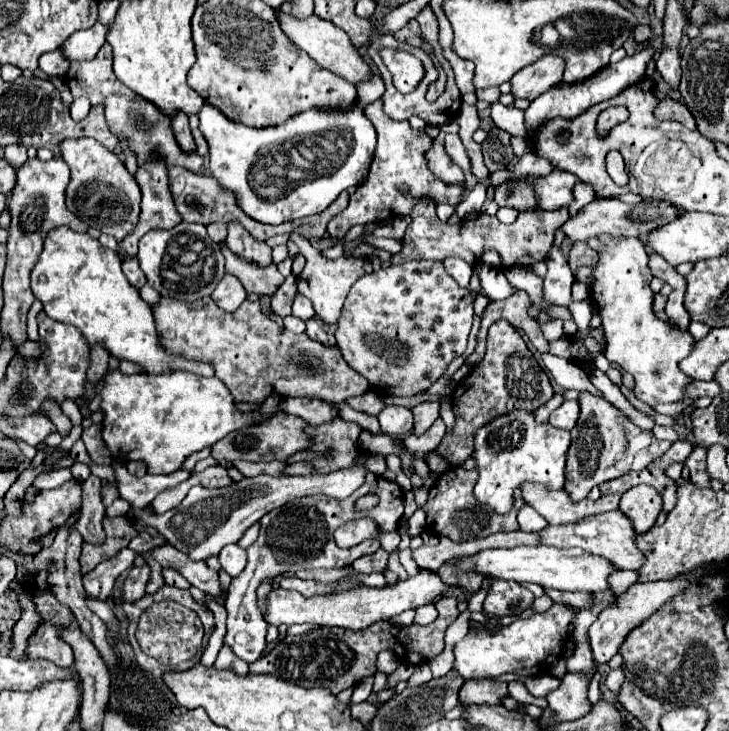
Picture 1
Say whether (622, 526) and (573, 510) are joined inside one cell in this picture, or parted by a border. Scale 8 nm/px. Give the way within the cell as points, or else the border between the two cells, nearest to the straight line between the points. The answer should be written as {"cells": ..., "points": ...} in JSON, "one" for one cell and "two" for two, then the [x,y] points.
{"cells":"two","points":[[548,525],[571,525],[577,523],[578,521],[581,521],[583,518],[590,517],[590,515],[597,515],[607,513],[608,511],[619,510]]}

